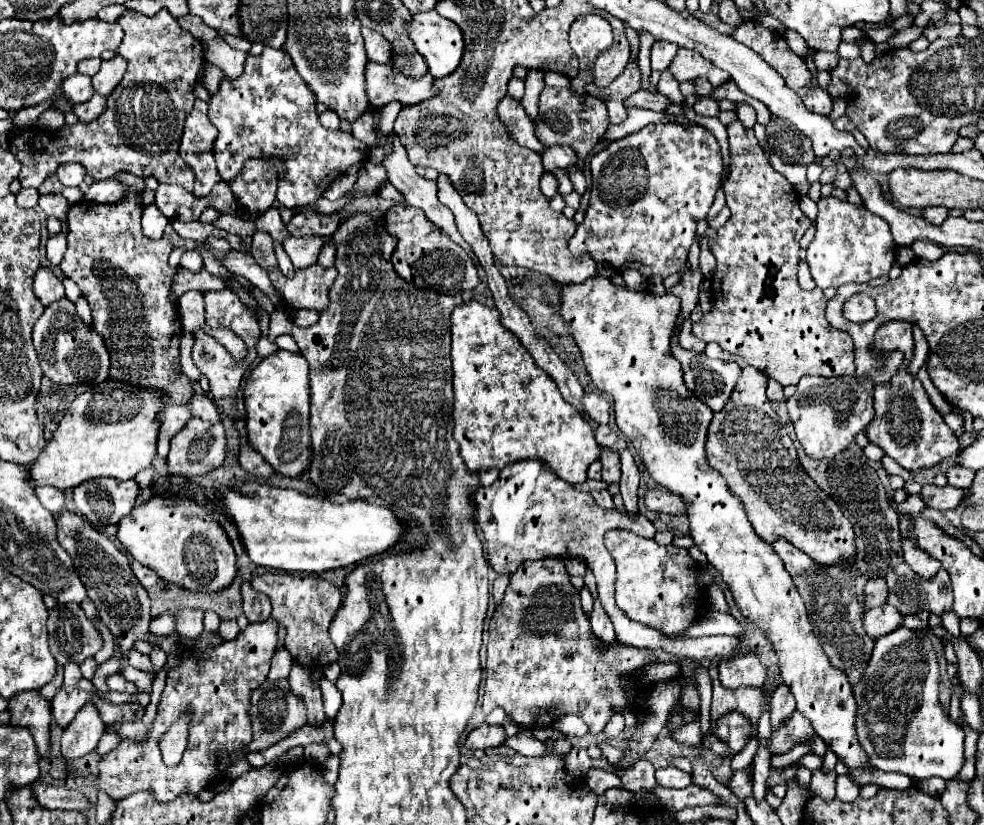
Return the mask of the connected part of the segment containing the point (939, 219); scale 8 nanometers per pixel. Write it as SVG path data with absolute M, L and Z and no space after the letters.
M928 207L920 215L922 215L922 219L926 219L932 225L942 225L944 219L948 217L948 209L946 207Z

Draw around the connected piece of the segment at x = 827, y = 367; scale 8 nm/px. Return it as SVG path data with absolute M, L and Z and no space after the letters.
M738 119L728 127L728 143L730 143L730 175L724 183L722 191L726 195L726 205L732 215L722 229L718 229L716 241L710 245L716 257L716 271L712 277L712 309L702 315L698 323L692 325L692 333L704 343L718 343L722 349L732 355L742 357L748 365L766 373L770 379L776 379L780 385L796 385L804 375L820 375L820 377L838 377L838 375L854 375L854 345L846 331L830 327L824 317L824 309L828 299L822 289L802 291L796 281L798 271L798 241L812 225L812 221L800 211L800 195L782 177L768 159L768 153L762 149L758 139L754 137L754 129L744 127Z

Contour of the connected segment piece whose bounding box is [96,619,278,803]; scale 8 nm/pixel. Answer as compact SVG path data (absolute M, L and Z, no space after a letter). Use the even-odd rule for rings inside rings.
M266 619L262 623L250 623L238 633L236 639L224 641L214 649L198 651L178 645L174 653L168 653L168 661L164 665L166 687L158 703L156 719L152 721L142 743L122 739L116 749L102 755L98 763L96 789L116 801L126 799L136 791L152 791L154 799L168 803L184 793L198 795L206 789L206 785L220 781L226 767L230 767L234 759L246 757L244 747L252 739L248 719L250 693L268 677L270 659L278 641L276 629L278 623L274 619ZM186 713L192 715L188 727L188 747L182 761L174 769L166 769L158 741L168 731L168 725Z

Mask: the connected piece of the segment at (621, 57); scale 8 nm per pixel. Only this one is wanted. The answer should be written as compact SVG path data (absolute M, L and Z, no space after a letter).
M606 11L600 13L602 17L606 17L612 23L614 29L614 43L610 49L606 49L602 55L598 55L598 59L594 61L592 67L592 77L594 83L598 87L608 87L628 65L628 55L630 55L630 45L624 33L624 23L620 19L614 19L612 15L606 15Z

